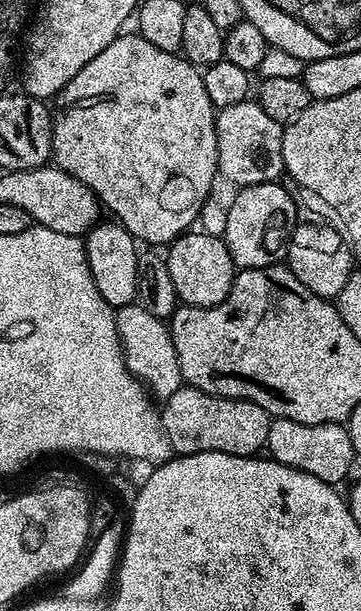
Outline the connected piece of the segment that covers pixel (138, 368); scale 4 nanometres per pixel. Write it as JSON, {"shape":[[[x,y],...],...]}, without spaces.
{"shape":[[[140,303],[120,306],[114,313],[118,341],[122,343],[122,357],[126,369],[141,382],[151,397],[165,402],[184,381],[180,374],[180,362],[176,362],[176,346],[172,346],[170,329],[167,321],[156,318],[156,314],[148,314]]]}

